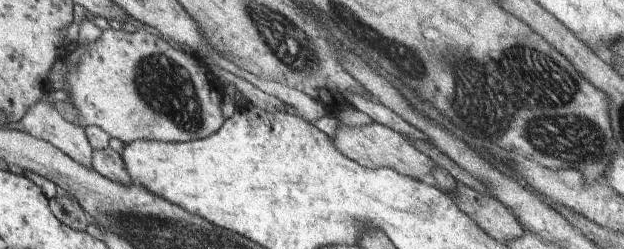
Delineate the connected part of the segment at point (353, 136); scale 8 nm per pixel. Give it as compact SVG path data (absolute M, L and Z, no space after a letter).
M340 122L331 140L344 155L358 162L359 165L370 167L370 169L386 167L404 176L415 178L417 181L421 181L424 175L432 173L435 166L435 162L427 154L416 149L406 137L380 123L351 127Z

